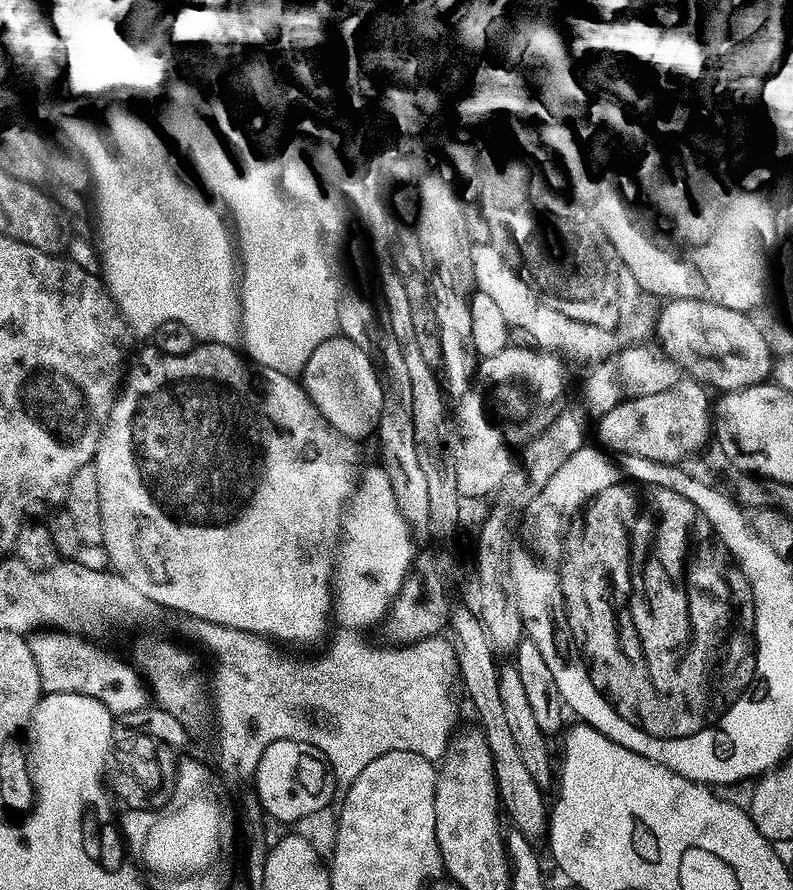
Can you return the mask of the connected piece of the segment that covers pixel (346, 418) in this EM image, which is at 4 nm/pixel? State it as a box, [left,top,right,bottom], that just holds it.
[302,334,386,442]

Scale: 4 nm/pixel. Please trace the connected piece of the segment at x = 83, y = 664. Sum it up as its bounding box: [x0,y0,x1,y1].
[27,630,146,718]

